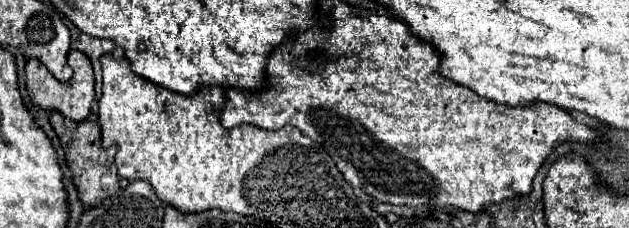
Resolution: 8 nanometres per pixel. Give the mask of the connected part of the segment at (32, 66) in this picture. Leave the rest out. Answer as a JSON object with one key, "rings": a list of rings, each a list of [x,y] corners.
{"rings":[[[81,51],[69,53],[69,65],[75,69],[75,75],[69,83],[57,81],[45,65],[41,65],[37,59],[27,59],[25,65],[25,89],[29,93],[29,99],[33,105],[45,109],[45,111],[59,111],[63,117],[69,117],[71,121],[83,121],[91,113],[91,103],[95,99],[95,77],[91,61]]]}

